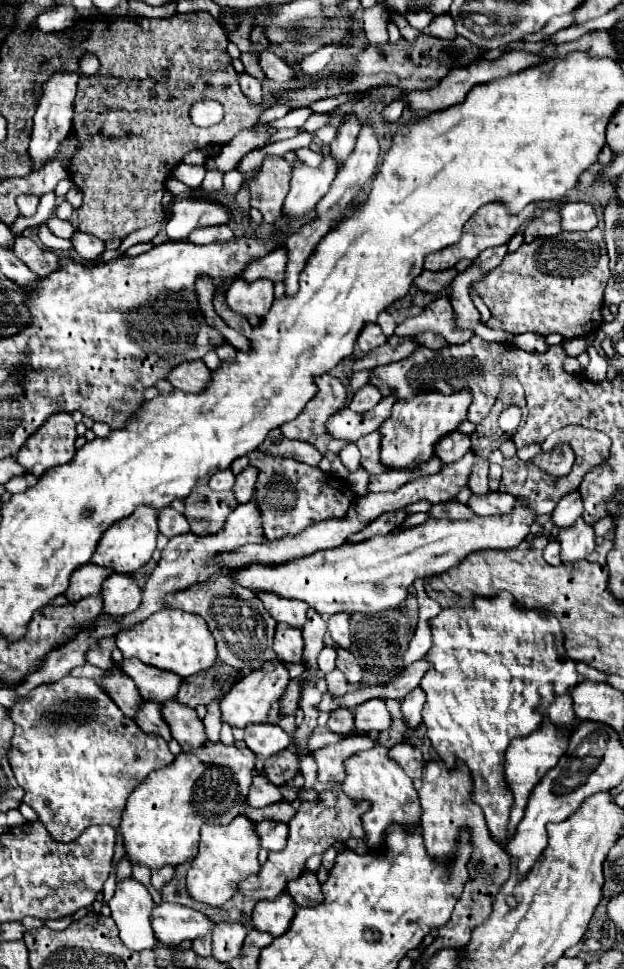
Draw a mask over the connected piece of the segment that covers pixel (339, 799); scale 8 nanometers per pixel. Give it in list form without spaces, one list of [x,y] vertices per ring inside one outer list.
[[[334,787],[332,791],[320,793],[320,799],[316,803],[300,803],[296,815],[292,817],[290,825],[290,837],[288,845],[280,853],[269,853],[266,863],[261,865],[259,873],[254,877],[256,881],[240,881],[236,885],[236,891],[252,897],[252,899],[276,899],[278,895],[284,893],[286,883],[290,879],[296,879],[304,871],[304,863],[312,853],[324,853],[328,847],[332,847],[338,841],[346,841],[350,837],[354,839],[364,839],[364,829],[362,829],[362,813],[368,809],[366,803],[356,805],[340,787]]]

